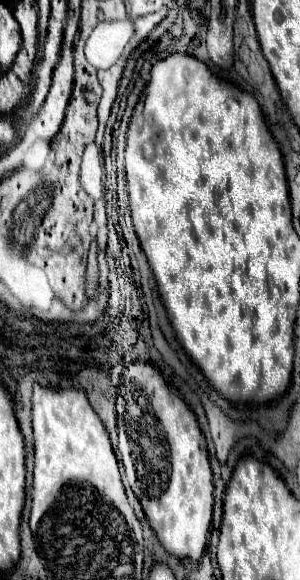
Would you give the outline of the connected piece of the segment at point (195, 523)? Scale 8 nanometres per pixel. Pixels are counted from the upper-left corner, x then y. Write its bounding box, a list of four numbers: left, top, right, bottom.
[118,361,212,561]

